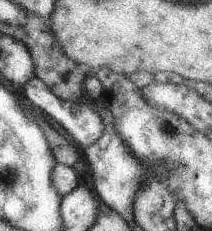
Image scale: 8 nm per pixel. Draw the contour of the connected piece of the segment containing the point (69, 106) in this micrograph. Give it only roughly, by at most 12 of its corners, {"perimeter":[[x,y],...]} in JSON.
{"perimeter":[[37,77],[23,93],[34,109],[66,131],[72,146],[102,134],[93,104],[56,98]]}

